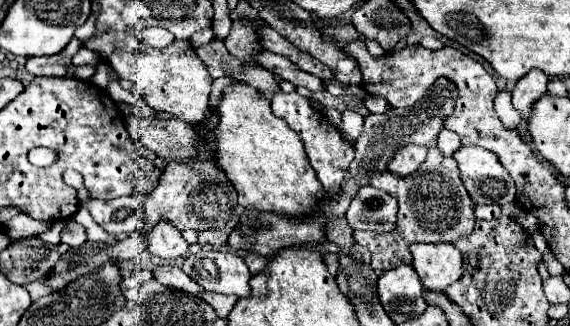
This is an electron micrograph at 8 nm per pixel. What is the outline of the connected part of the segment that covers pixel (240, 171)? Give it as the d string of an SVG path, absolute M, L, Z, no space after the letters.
M249 84L227 86L213 112L219 120L211 130L203 122L193 124L193 128L199 142L213 144L215 164L235 186L241 206L289 216L303 214L315 206L323 196L323 186L307 162L303 142L271 112L269 100L263 92Z

